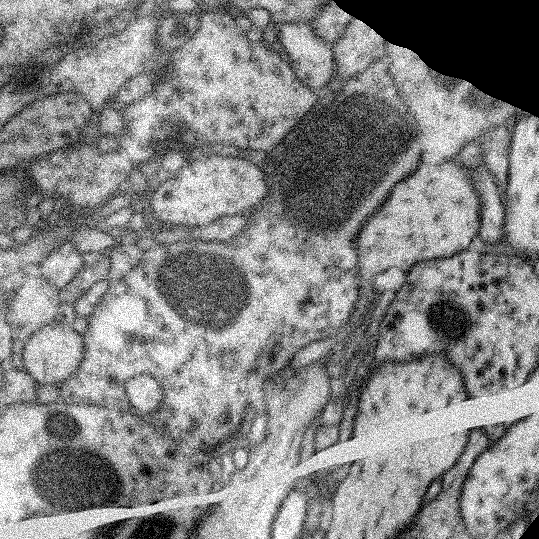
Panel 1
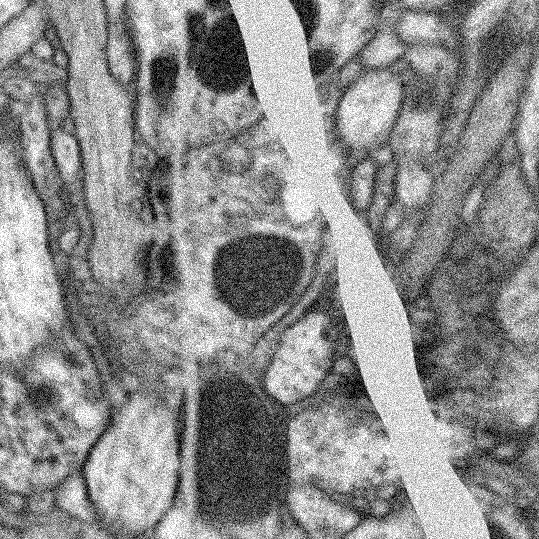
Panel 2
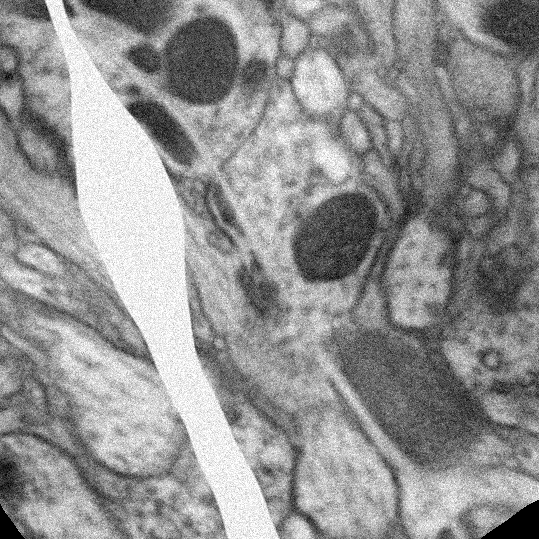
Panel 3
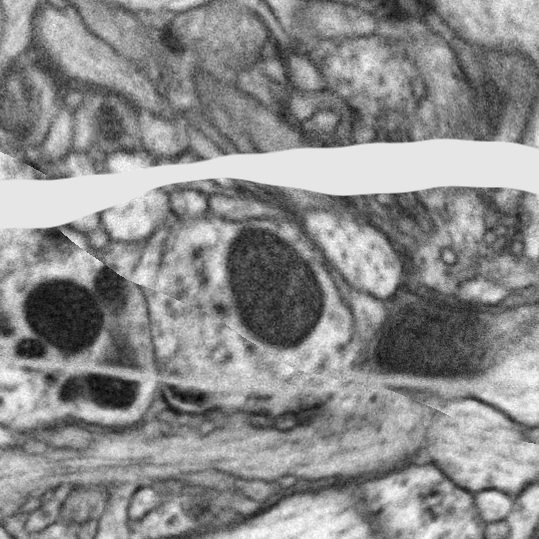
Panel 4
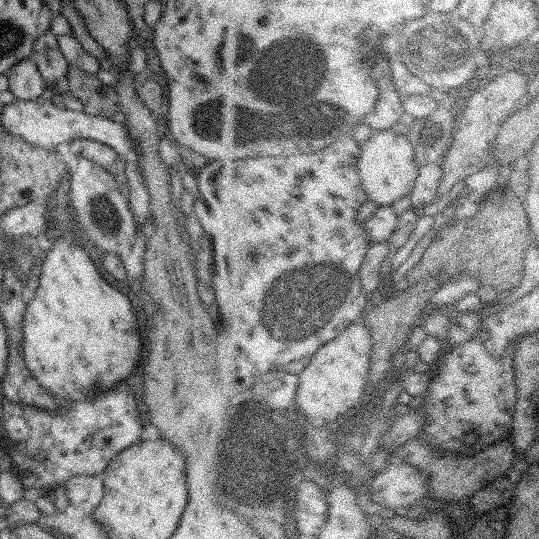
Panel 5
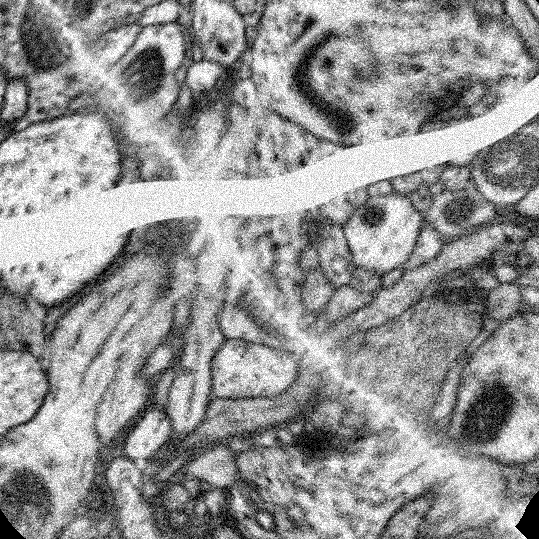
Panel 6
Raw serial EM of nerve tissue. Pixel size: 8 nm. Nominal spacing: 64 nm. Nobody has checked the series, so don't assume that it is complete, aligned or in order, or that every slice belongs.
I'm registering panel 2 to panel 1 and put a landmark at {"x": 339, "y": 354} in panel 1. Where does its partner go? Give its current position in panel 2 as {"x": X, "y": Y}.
{"x": 103, "y": 299}

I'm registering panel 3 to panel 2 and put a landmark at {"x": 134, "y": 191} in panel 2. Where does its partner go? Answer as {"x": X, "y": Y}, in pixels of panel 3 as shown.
{"x": 204, "y": 227}

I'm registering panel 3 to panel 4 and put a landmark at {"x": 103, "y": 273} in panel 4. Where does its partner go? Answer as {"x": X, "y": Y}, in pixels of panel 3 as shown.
{"x": 257, "y": 67}

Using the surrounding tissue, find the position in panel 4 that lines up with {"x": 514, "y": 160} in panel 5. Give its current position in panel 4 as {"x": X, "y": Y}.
{"x": 135, "y": 21}

